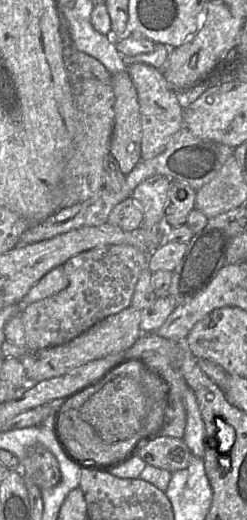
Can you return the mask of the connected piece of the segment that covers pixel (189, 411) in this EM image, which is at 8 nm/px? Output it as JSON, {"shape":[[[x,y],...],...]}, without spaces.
{"shape":[[[187,389],[184,392],[184,409],[186,412],[186,426],[182,440],[194,456],[203,459],[206,443],[205,426],[199,404],[192,389]]]}

